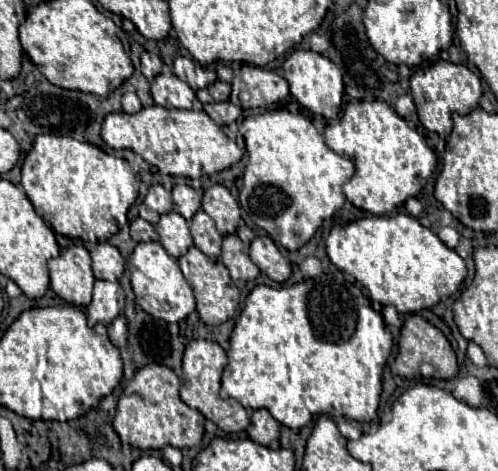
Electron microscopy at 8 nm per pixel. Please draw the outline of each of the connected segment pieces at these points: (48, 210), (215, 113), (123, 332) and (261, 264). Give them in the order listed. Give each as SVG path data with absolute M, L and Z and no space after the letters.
M36 136L32 150L26 154L22 164L22 188L32 202L38 216L42 216L56 234L80 240L108 240L120 230L120 224L126 222L128 208L138 196L136 174L124 158L106 154L102 148L80 142L70 136Z
M210 102L210 104L204 104L204 112L220 126L226 126L226 124L232 124L236 122L236 118L240 116L240 108L234 106L232 102Z
M118 316L112 324L108 324L108 338L118 346L126 346L126 338L128 338L128 322L124 316Z
M256 236L250 244L248 256L260 268L260 272L264 272L274 282L286 282L290 278L292 266L280 254L276 242L270 236Z

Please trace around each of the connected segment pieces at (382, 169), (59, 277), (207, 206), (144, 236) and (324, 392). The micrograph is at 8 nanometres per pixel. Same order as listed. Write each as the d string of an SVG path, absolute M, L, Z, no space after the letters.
M348 102L338 124L326 126L326 146L356 164L356 174L344 184L346 198L370 214L390 214L406 198L418 196L428 176L436 168L436 154L424 136L410 128L386 102Z
M70 246L64 252L60 252L58 258L52 258L48 262L50 270L50 288L68 304L74 306L88 306L92 298L92 286L94 286L94 276L90 270L90 254L84 246Z
M214 184L204 192L202 210L216 222L220 234L234 234L240 222L240 206L226 186Z
M136 218L130 224L130 236L136 242L146 242L146 240L158 240L158 232L154 228L154 224L146 222L144 218Z
M310 278L282 288L256 286L248 294L244 310L230 334L228 366L222 372L220 396L232 396L244 408L266 408L288 428L302 428L310 422L310 416L318 414L370 422L376 418L382 392L382 370L392 347L393 337L386 324L382 328L382 316L372 310L370 300L354 282Z

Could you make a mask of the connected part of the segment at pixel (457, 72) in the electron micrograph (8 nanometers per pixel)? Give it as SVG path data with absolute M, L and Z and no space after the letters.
M438 60L430 68L420 70L410 78L410 94L414 98L420 122L428 130L438 132L440 136L448 136L450 130L452 130L450 116L454 112L468 114L478 106L478 100L482 96L482 82L474 72L470 72L462 64L452 64L452 62L446 62L446 60Z

